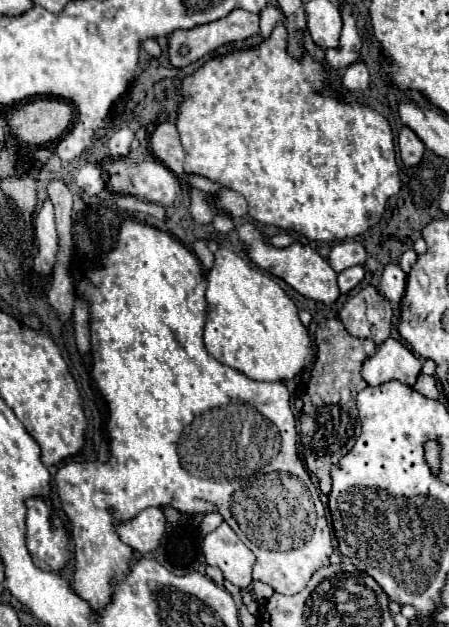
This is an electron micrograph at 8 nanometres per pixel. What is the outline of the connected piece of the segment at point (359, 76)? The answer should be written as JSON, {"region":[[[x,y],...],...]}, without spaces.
{"region":[[[355,62],[347,68],[341,88],[345,88],[345,90],[367,90],[369,84],[371,84],[369,68],[365,66],[365,62]]]}

